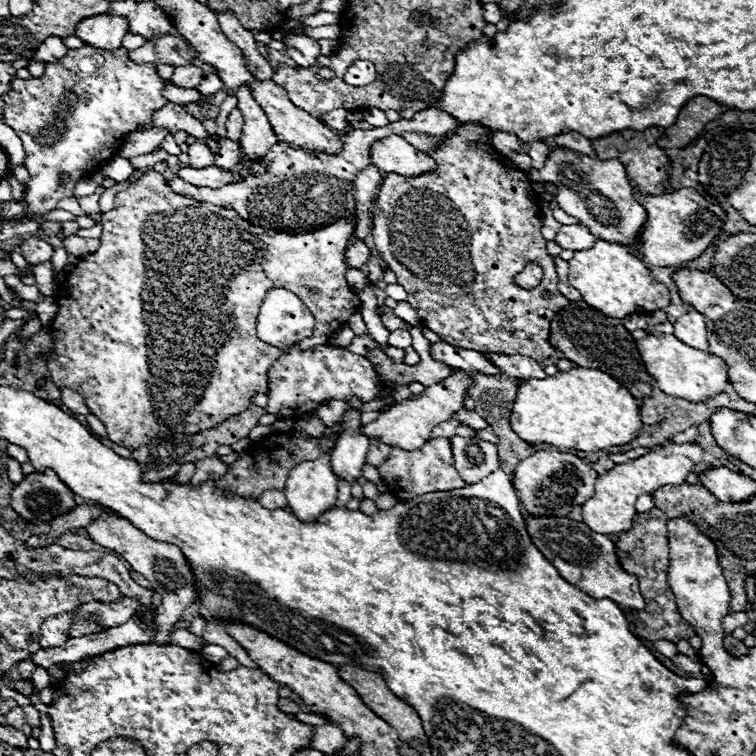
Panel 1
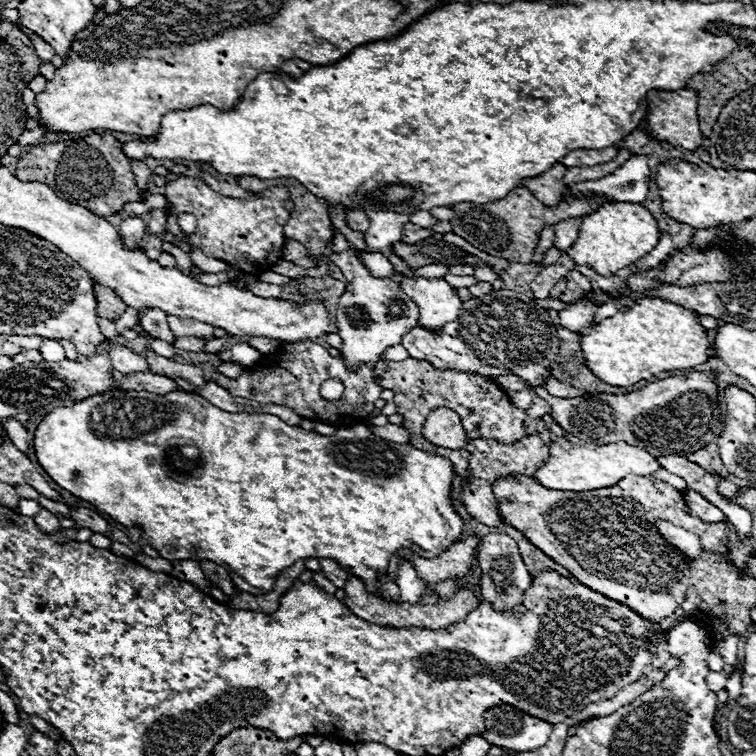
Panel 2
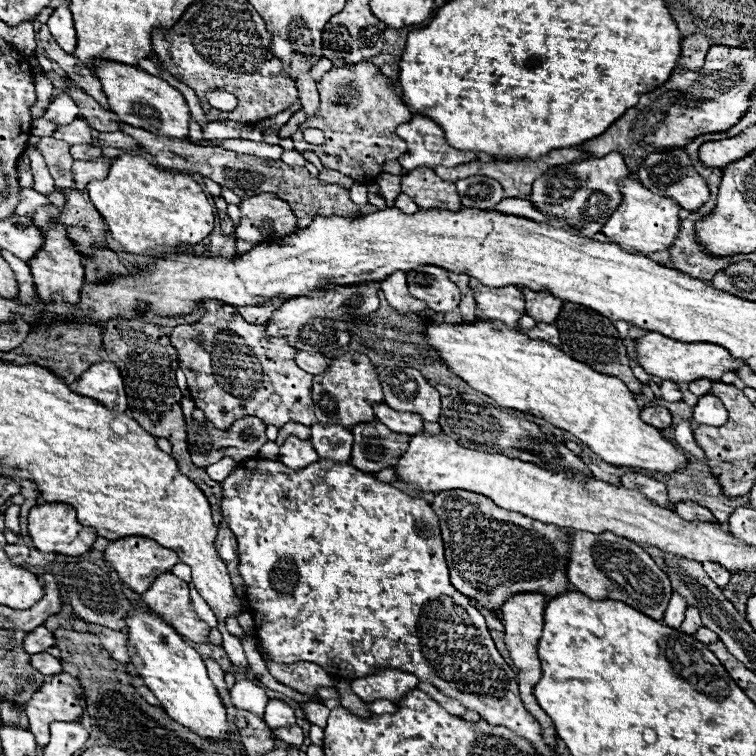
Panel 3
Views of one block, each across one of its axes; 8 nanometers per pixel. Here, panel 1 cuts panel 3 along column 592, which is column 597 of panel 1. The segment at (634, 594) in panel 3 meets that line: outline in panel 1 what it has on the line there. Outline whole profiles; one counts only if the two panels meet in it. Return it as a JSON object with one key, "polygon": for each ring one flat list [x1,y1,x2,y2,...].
{"polygon":[[526,518,526,530,534,546,538,546,538,550,570,584,576,584,592,598,610,598,624,610,644,610,646,604,638,588,638,578,622,570,616,546,608,536,596,534,582,522,574,522,570,518]]}

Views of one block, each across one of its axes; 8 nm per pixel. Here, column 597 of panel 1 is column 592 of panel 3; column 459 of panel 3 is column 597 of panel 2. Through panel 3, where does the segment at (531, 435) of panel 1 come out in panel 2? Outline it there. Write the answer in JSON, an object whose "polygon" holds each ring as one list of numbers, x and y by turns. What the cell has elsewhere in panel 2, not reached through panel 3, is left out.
{"polygon":[[642,298,640,304,634,304,632,308,626,308,612,318,604,318,602,322,594,324,588,334,582,336,582,352,586,356,586,362,590,370,606,384,610,386,632,386,640,380,648,380,650,376,656,376,658,372,668,370,684,370,698,364,708,362,712,354,708,350,712,348,712,342,708,340,706,328,698,324,698,314,694,314,688,308,682,308,674,302,668,302,664,298]]}

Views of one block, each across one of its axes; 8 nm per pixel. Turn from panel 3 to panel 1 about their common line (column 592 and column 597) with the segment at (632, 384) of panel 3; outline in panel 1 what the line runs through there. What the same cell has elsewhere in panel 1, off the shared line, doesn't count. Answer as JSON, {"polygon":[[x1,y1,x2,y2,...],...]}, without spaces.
{"polygon":[[584,300,570,302,568,306,564,306,564,310,560,310,554,316,552,328,550,328,550,342,570,362,574,362,578,366,592,366,592,368,598,368,598,370,618,378,618,382,624,382,624,386,638,400,648,398,656,386,654,378,646,372,646,366,636,348,636,340,622,326,622,320,600,314,598,310,590,308]]}

